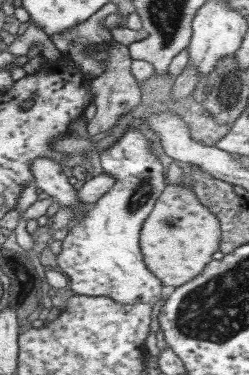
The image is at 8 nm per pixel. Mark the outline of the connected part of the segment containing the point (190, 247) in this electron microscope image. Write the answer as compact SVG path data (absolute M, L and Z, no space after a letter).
M167 185L156 200L148 219L142 224L139 237L144 263L152 271L152 275L156 275L163 286L178 287L195 278L212 261L212 254L220 247L222 229L219 220L198 199L192 186Z

